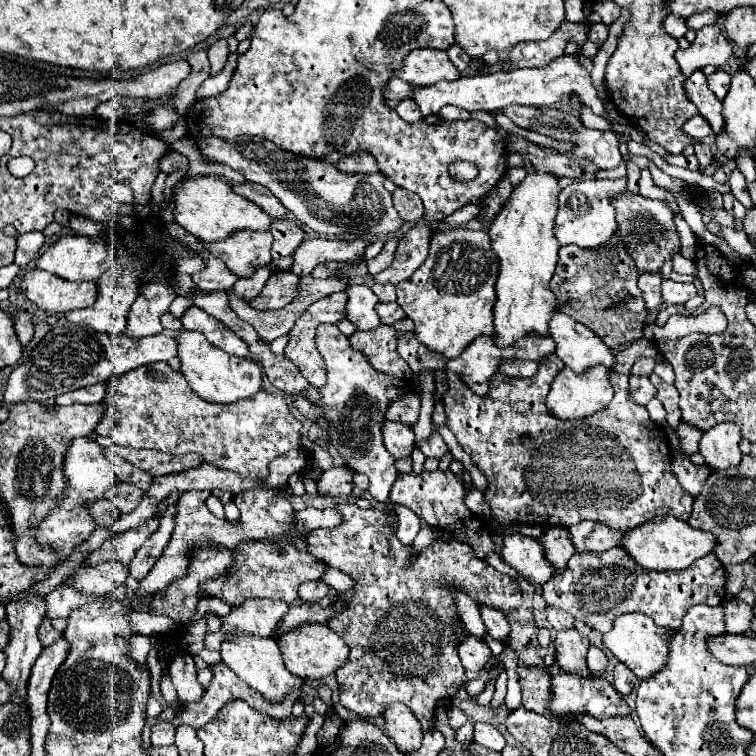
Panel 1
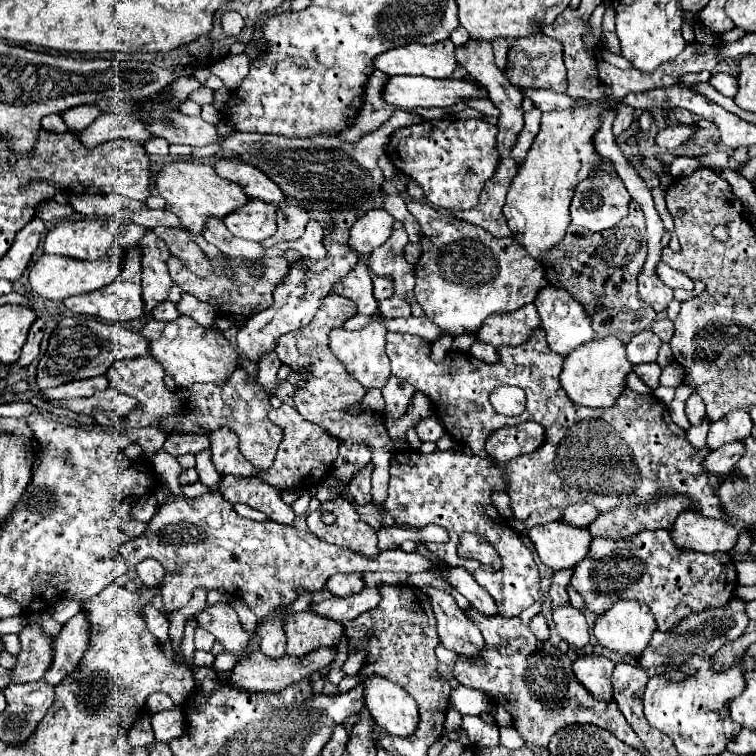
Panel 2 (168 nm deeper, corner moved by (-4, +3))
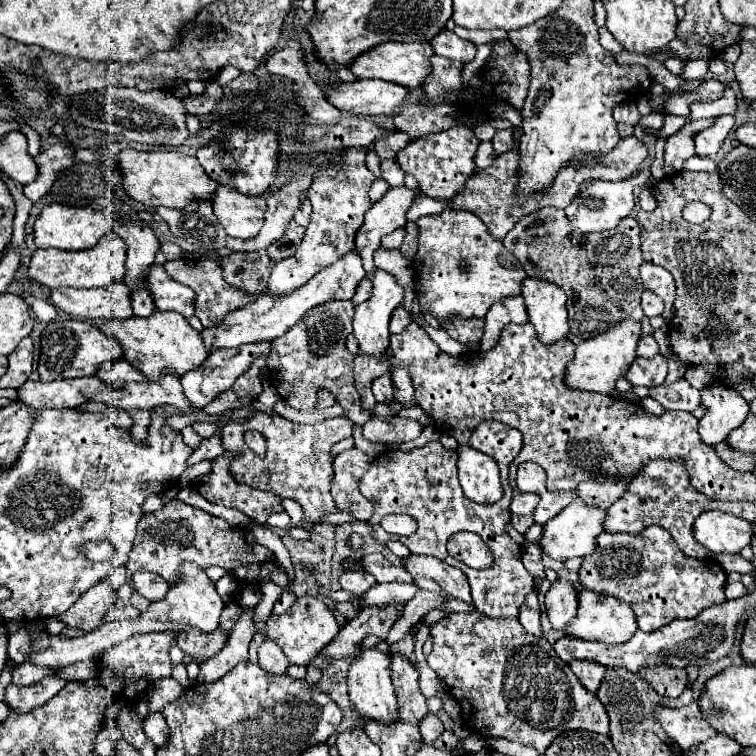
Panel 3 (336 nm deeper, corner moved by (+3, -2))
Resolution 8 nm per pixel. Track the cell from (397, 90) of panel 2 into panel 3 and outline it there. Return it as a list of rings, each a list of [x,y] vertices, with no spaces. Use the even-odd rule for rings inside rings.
[[[359,79],[355,83],[341,83],[335,89],[329,89],[329,103],[339,111],[349,111],[355,115],[391,115],[399,109],[411,91],[397,83],[377,81],[377,79]]]

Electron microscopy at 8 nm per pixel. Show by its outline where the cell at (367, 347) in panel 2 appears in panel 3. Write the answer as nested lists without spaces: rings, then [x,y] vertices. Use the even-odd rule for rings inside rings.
[[[377,271],[373,277],[373,295],[361,303],[355,305],[355,317],[353,317],[353,335],[359,343],[359,353],[361,355],[379,355],[381,351],[385,351],[389,347],[389,317],[391,311],[401,303],[403,299],[403,287],[397,285],[397,281],[385,273],[385,271]]]

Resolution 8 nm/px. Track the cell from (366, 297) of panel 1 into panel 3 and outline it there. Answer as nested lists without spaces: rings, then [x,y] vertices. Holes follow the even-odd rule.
[[[353,251],[347,253],[345,257],[341,257],[337,263],[325,267],[323,271],[319,271],[307,285],[303,285],[301,289],[297,289],[295,293],[289,293],[285,297],[273,299],[271,293],[263,295],[259,301],[247,303],[245,307],[229,313],[221,325],[211,327],[211,329],[203,329],[203,341],[205,345],[213,351],[217,347],[237,347],[243,343],[255,343],[255,341],[273,341],[275,337],[283,335],[291,325],[295,325],[309,309],[327,303],[327,301],[351,301],[357,289],[357,283],[365,277],[365,269],[361,265],[361,257]]]

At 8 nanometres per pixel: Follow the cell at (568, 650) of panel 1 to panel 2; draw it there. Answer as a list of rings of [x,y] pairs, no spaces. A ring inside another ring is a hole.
[[[556,606],[554,608],[554,624],[558,634],[572,646],[586,646],[590,634],[588,634],[588,624],[586,618],[580,610],[574,606]]]

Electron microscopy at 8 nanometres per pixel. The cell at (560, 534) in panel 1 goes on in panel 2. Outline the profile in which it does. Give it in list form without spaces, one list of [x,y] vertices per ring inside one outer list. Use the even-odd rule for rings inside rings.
[[[574,502],[574,504],[568,504],[564,508],[562,520],[572,524],[572,526],[588,526],[588,524],[592,524],[598,518],[598,514],[600,512],[592,504],[588,504],[588,502]]]

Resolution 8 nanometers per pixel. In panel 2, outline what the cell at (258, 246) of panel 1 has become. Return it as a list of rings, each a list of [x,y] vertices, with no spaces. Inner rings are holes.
[[[250,198],[244,206],[224,218],[228,230],[240,238],[262,242],[276,232],[276,206]]]

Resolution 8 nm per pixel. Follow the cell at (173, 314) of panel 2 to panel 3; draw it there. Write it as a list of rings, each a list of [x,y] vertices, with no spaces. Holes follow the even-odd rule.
[[[135,289],[131,291],[131,303],[133,303],[133,311],[137,317],[149,317],[153,311],[155,311],[155,303],[153,303],[153,297],[149,295],[149,291],[141,291],[141,289]]]

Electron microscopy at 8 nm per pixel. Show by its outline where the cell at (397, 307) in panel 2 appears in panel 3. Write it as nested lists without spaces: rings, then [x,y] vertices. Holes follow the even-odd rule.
[[[397,307],[397,311],[393,311],[391,323],[389,323],[391,333],[401,333],[401,331],[407,327],[409,321],[411,321],[411,315],[409,315],[403,307]]]

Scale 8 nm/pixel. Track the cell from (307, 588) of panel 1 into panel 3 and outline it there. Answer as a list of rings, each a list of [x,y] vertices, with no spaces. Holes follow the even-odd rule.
[[[347,571],[339,577],[339,585],[353,595],[363,595],[369,591],[369,587],[375,585],[375,579],[367,571]]]

